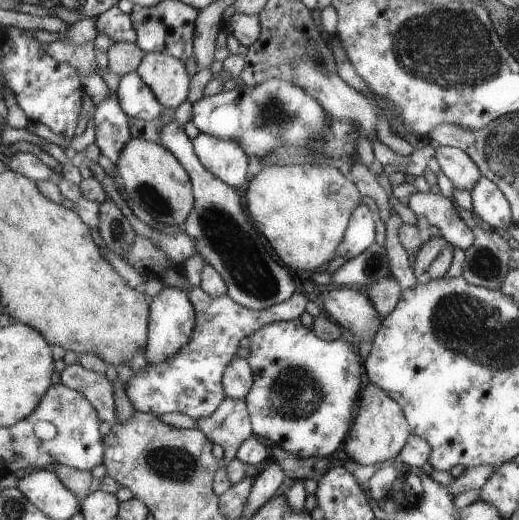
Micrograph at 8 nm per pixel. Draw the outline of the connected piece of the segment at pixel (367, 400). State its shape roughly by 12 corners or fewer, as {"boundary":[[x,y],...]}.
{"boundary":[[369,383],[347,460],[395,460],[413,432],[400,404]]}

